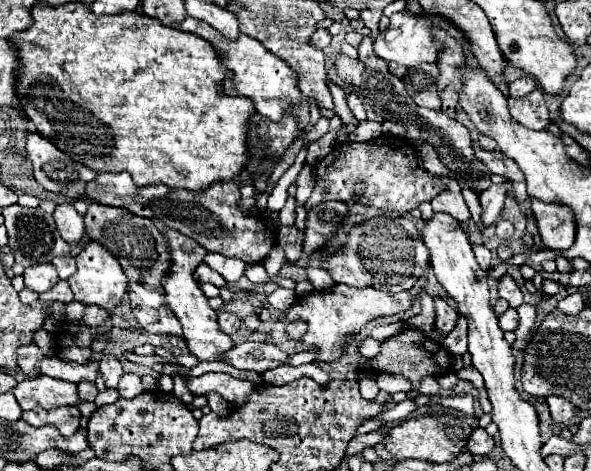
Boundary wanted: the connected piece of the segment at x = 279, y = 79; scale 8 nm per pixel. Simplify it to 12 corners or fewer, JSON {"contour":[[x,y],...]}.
{"contour":[[187,17],[175,25],[213,43],[225,95],[279,121],[299,103],[295,71],[259,41],[231,41]]}

